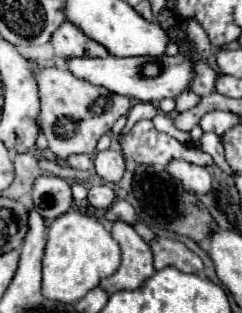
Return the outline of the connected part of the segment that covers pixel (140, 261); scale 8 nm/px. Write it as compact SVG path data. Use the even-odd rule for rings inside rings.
M122 221L114 223L112 237L118 241L122 249L122 263L112 277L100 281L100 287L110 295L124 289L138 289L148 277L156 273L152 265L150 245L134 231L132 225Z

